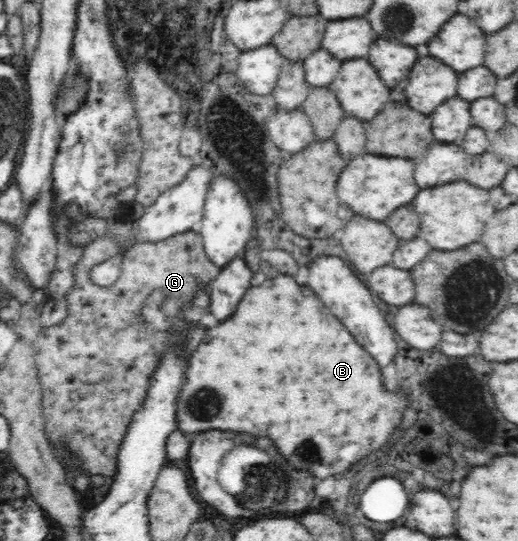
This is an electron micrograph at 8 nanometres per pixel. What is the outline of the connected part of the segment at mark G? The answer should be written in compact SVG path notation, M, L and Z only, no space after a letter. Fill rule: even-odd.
M197 228L172 235L162 241L154 241L154 243L134 241L134 245L124 247L124 249L121 249L111 238L102 237L94 239L92 243L84 247L84 254L82 254L76 266L74 270L73 289L66 294L69 314L66 315L65 321L61 324L43 329L43 332L35 343L35 367L40 386L42 386L45 434L51 445L63 443L75 457L79 457L81 469L83 469L85 473L89 473L89 475L114 476L117 470L117 453L119 452L121 441L129 429L130 422L132 422L133 413L146 399L147 389L150 387L151 375L159 364L163 353L173 344L171 340L175 335L173 331L170 331L169 320L172 320L172 323L176 323L174 327L176 327L176 331L180 331L180 325L182 325L182 323L180 323L180 320L182 320L180 312L182 308L189 305L200 286L209 285L212 280L216 279L221 269L218 268L216 264L212 263L210 258L206 255L204 242L202 242L202 236L199 234ZM114 256L121 257L121 273L118 275L117 282L114 282L112 286L96 286L94 282L91 282L91 269L95 267L95 264L102 263L102 261L113 258Z

